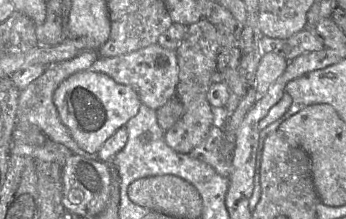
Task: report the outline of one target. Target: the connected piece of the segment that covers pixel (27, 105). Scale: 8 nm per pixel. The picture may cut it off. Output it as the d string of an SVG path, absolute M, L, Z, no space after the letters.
M90 51L80 54L70 60L47 66L41 76L19 92L17 120L28 121L30 124L37 126L48 138L48 140L63 144L73 154L81 155L87 158L97 158L97 154L89 154L82 150L74 141L68 129L62 124L56 106L53 102L53 94L60 83L62 83L69 76L77 72L89 70L90 66L98 57L98 51Z

